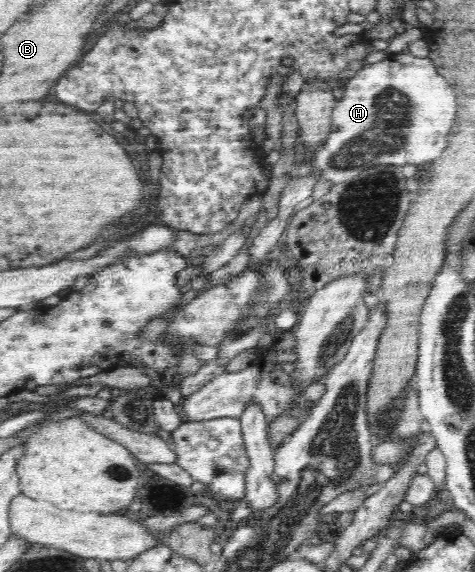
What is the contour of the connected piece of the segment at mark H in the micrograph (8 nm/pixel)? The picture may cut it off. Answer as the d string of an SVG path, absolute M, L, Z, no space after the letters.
M411 53L388 55L375 65L362 67L345 85L345 95L335 104L331 115L331 131L322 147L310 156L304 156L315 168L319 178L330 180L331 185L352 179L377 164L405 166L434 162L446 149L446 139L453 128L457 113L454 89L438 72L429 57L413 57Z

